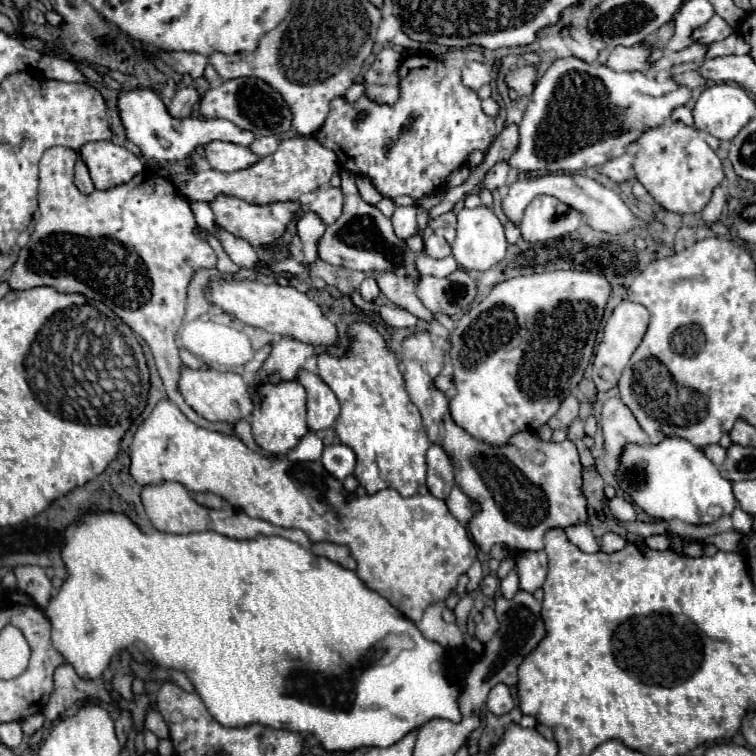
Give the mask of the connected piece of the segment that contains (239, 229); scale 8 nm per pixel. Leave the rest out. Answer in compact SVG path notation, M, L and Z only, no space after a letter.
M220 195L216 201L208 203L214 211L214 221L218 227L226 229L228 233L248 241L252 247L266 247L274 245L288 229L288 225L296 219L296 213L300 213L302 203L298 201L278 201L272 205L248 205L246 201L240 201L232 195Z

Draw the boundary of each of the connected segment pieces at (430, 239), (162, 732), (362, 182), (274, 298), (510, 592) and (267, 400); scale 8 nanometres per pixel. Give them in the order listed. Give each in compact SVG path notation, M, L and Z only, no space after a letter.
M428 233L424 237L424 249L434 259L442 259L450 255L450 243L444 237L438 237L436 233Z
M158 711L146 713L144 727L150 729L152 733L156 733L158 737L168 737L168 727L166 727L166 723L164 723L164 719L162 719L162 715Z
M356 177L356 185L358 185L358 191L366 203L376 205L382 199L382 195L376 191L372 181L368 181L368 177Z
M220 281L210 283L210 301L246 325L260 327L272 335L296 337L296 341L304 341L314 347L330 347L338 343L338 329L328 319L324 309L294 287L282 287L278 283L264 285L260 281Z
M512 571L508 577L504 577L500 581L500 593L502 593L502 597L512 599L516 595L516 591L518 591L518 575L516 575L516 571Z
M280 381L280 385L260 385L254 397L254 411L250 415L252 435L266 453L284 455L302 435L308 433L306 425L306 389L296 381Z

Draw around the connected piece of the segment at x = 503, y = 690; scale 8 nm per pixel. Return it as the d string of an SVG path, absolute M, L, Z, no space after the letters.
M500 683L500 685L492 687L492 691L488 693L486 707L488 707L494 715L504 715L504 713L508 713L508 711L514 707L514 699L512 699L512 695L510 695L508 685Z

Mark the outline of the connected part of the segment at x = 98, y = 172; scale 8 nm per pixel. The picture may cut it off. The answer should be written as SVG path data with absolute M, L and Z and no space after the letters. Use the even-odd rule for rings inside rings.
M112 141L86 143L82 147L82 159L88 165L90 177L96 189L112 189L116 185L128 183L134 173L140 171L140 159L128 149L114 145ZM136 161L136 171L132 163Z

